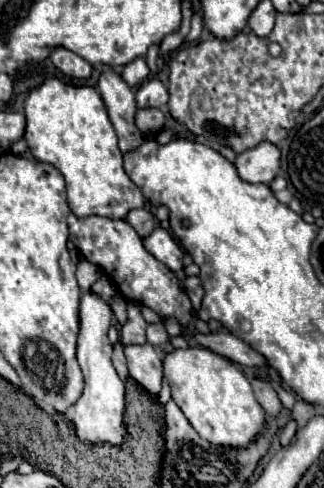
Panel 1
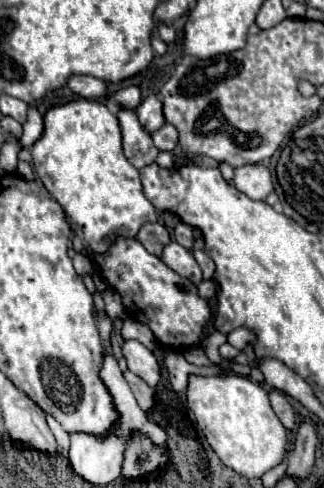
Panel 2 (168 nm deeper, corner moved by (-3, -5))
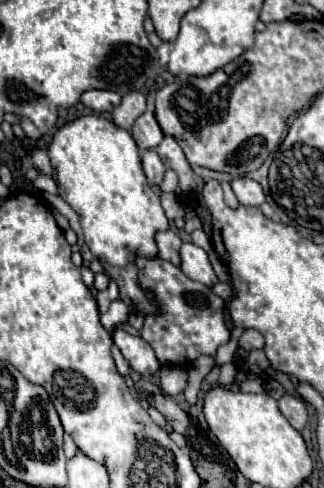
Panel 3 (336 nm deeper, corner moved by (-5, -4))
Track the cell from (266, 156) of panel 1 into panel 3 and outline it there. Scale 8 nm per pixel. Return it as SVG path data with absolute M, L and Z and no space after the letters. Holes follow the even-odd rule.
M235 177L231 181L231 187L233 187L233 193L237 195L237 199L239 199L241 205L259 207L265 201L263 187L257 181L249 179L249 177Z

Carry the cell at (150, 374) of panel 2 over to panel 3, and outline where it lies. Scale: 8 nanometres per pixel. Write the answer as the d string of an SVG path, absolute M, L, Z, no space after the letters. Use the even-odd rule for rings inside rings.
M115 329L113 341L121 349L123 357L129 361L133 371L137 371L141 375L155 375L157 369L161 367L151 345L147 341L143 341L141 337L133 337L123 329Z

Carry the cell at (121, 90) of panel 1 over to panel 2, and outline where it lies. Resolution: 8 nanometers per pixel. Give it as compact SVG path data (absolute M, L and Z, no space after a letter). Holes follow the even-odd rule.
M119 110L117 118L119 118L121 130L123 130L123 150L125 150L127 160L139 170L153 164L159 150L155 148L151 136L141 128L135 112Z

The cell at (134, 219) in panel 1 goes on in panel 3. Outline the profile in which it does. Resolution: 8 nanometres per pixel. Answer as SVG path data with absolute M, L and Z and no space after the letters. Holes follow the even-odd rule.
M167 229L167 231L159 231L155 233L155 243L157 243L157 249L159 249L159 257L173 263L173 265L179 265L181 259L179 259L179 247L181 247L181 239L177 237L175 231Z

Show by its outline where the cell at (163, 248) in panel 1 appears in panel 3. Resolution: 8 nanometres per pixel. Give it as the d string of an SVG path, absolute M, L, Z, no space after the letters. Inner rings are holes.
M183 243L181 245L181 271L193 279L193 281L199 281L207 287L215 285L217 283L217 277L213 273L213 267L207 259L207 253L193 245L193 243Z

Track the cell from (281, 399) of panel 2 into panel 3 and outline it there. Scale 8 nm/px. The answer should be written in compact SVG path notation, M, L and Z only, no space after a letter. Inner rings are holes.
M285 393L279 399L279 409L285 415L285 419L291 423L291 427L295 427L297 431L301 431L307 425L307 407L301 397Z

